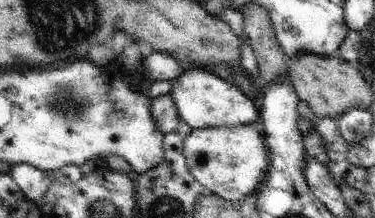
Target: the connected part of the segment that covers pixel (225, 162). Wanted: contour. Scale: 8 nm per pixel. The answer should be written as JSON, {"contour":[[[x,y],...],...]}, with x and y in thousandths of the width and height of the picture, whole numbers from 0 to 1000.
{"contour":[[[683,569],[512,592],[488,651],[488,706],[499,775],[549,881],[619,927],[685,890],[709,830],[720,752],[715,674]]]}

